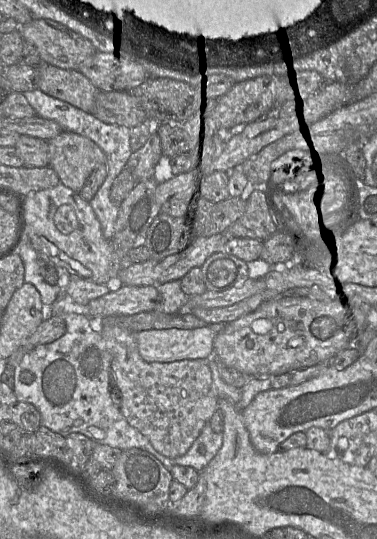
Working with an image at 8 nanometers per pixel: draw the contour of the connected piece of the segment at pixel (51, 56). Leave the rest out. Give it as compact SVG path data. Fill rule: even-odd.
M33 19L19 30L26 43L36 46L42 64L77 70L97 53L90 41L51 20Z

